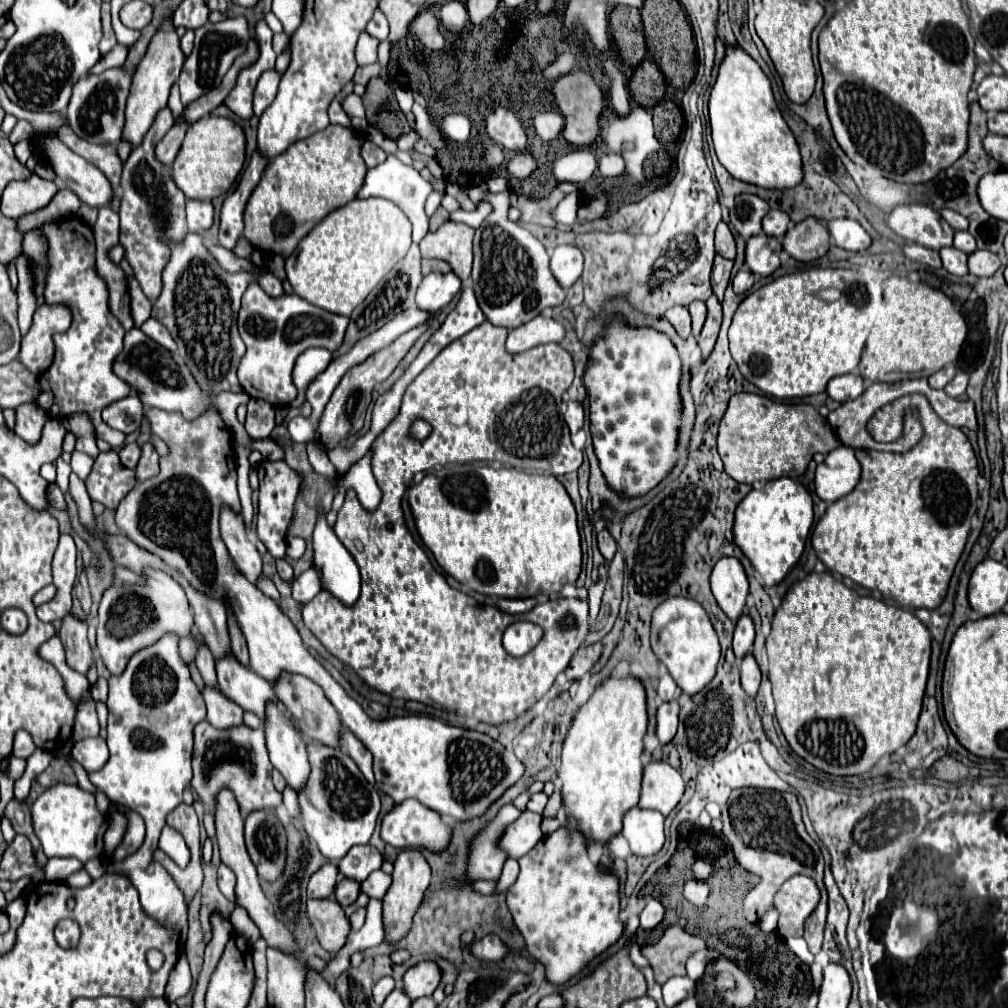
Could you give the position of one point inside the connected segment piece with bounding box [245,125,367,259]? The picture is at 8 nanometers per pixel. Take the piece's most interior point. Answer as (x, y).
(299, 189)

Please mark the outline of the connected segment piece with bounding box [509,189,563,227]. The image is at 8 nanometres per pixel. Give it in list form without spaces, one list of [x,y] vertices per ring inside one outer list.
[[[555,189],[549,197],[543,197],[543,199],[531,199],[525,195],[509,193],[509,199],[511,199],[511,205],[521,211],[523,223],[537,223],[537,225],[553,227],[555,223],[549,217],[549,209],[553,209],[563,199],[563,193],[559,189]]]

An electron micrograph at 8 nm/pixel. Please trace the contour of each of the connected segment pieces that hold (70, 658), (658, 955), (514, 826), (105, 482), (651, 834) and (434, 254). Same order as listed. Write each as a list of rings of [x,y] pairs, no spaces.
[[[67,615],[63,619],[63,627],[59,631],[59,637],[65,645],[67,665],[77,673],[87,675],[93,661],[95,661],[95,653],[89,645],[89,639],[87,639],[87,623],[77,621],[75,617]]]
[[[683,923],[669,927],[655,945],[643,945],[641,953],[649,959],[655,981],[663,985],[673,975],[685,975],[685,963],[697,947],[705,947],[701,937],[695,937],[683,929]]]
[[[523,811],[517,821],[513,821],[511,825],[505,827],[505,831],[499,839],[499,849],[505,851],[513,859],[521,859],[543,837],[539,823],[541,823],[541,815]]]
[[[113,449],[99,453],[93,471],[85,481],[89,497],[103,503],[107,509],[117,509],[119,501],[135,487],[135,483],[135,471],[121,465],[119,455]]]
[[[633,807],[623,817],[621,835],[635,855],[655,855],[665,843],[663,821],[665,817],[659,811]]]
[[[445,221],[435,232],[428,232],[420,242],[421,255],[425,259],[447,261],[453,273],[465,281],[471,275],[471,241],[475,229],[465,223]]]

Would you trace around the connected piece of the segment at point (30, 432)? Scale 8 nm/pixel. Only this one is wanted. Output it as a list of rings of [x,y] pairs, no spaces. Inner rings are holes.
[[[23,403],[23,405],[19,405],[15,411],[17,411],[15,433],[17,433],[23,441],[27,441],[27,443],[31,443],[31,445],[39,443],[43,425],[45,425],[45,421],[47,421],[47,415],[41,413],[41,409],[39,409],[35,403]]]

